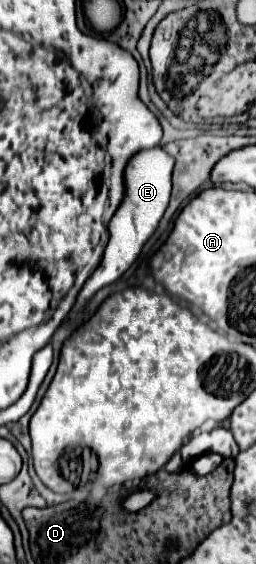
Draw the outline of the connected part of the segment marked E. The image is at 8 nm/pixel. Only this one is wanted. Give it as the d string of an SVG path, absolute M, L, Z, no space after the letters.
M161 146L149 148L149 150L139 150L125 168L125 196L121 206L117 208L117 212L113 214L111 222L109 222L109 242L103 254L103 260L99 264L99 268L91 274L91 278L85 282L83 290L77 296L77 304L73 306L71 314L77 314L87 300L103 286L113 284L139 256L143 244L149 240L149 236L155 232L159 220L163 218L163 212L169 204L169 194L171 194L171 170L173 170L175 160L161 150Z

